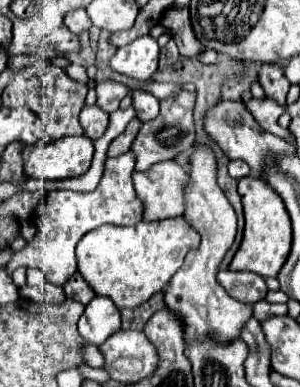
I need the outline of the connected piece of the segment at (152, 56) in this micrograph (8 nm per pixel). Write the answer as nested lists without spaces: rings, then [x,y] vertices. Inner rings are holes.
[[[151,35],[139,37],[133,43],[117,49],[111,59],[111,69],[137,81],[147,81],[157,71],[159,45]]]

